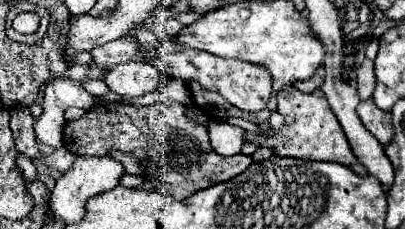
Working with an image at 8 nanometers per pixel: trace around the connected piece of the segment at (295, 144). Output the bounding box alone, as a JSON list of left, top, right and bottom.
[245,87,367,177]

